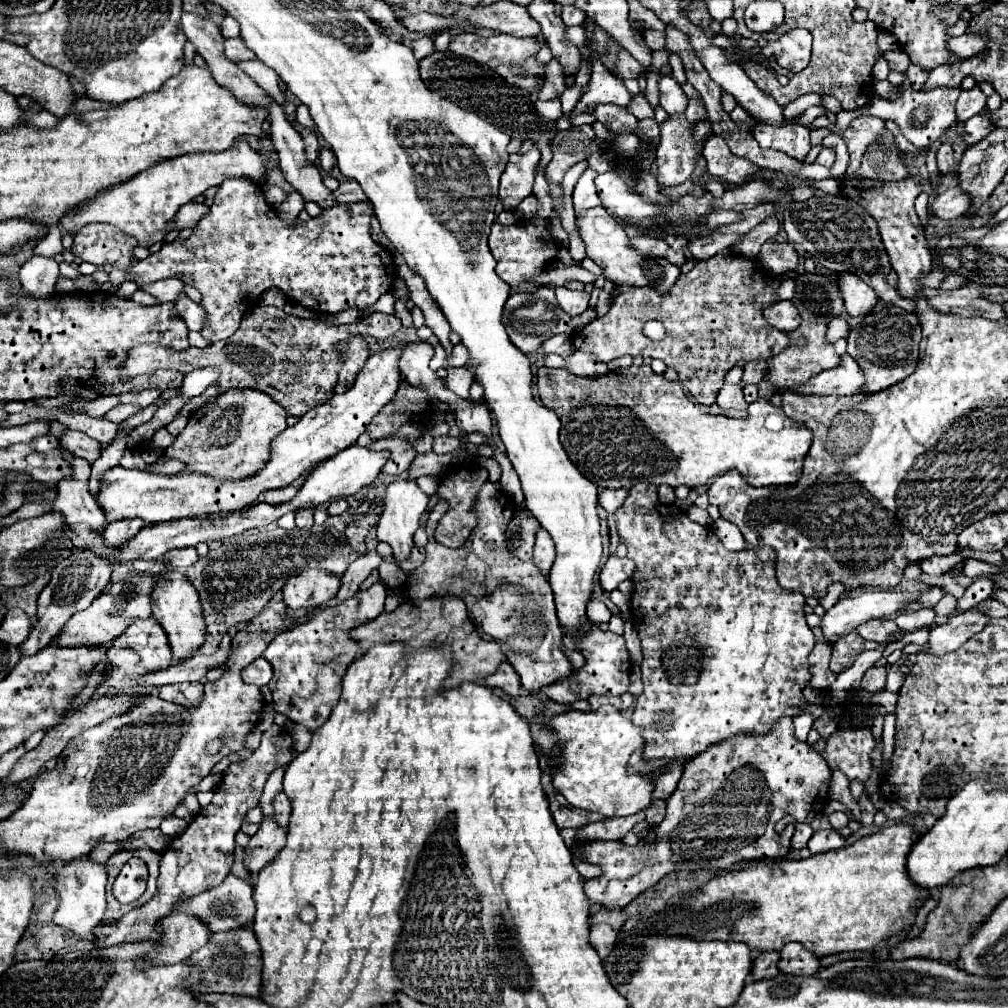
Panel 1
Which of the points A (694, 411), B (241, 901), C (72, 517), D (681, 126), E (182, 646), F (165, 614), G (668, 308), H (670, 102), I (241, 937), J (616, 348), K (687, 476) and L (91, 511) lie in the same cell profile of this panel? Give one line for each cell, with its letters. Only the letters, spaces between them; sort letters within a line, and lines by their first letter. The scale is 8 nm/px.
A K
B
C L
D
E F
G J
H
I

